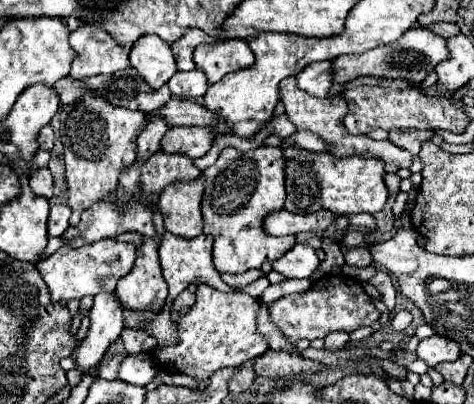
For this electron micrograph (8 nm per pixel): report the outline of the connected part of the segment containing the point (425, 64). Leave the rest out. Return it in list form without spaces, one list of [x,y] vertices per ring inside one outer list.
[[[412,28],[398,42],[392,42],[390,46],[376,46],[372,50],[366,50],[366,54],[358,56],[342,56],[332,60],[332,82],[334,84],[344,84],[360,76],[374,76],[374,78],[402,78],[412,84],[420,84],[434,68],[438,62],[444,62],[450,58],[450,52],[446,48],[446,38],[426,30],[426,28]]]

